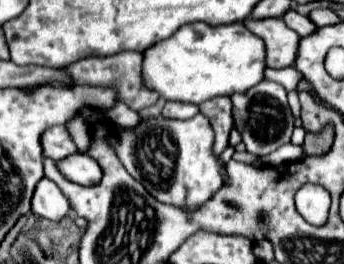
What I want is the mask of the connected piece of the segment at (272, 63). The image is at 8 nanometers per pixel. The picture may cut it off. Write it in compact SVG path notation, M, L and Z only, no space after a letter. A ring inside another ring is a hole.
M248 18L244 24L250 32L254 32L264 40L268 68L280 70L294 66L300 36L296 36L296 32L292 32L282 18L266 18L266 20Z

